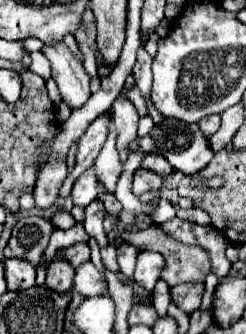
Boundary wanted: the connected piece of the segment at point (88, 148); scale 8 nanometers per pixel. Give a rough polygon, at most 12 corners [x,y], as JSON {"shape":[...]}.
{"shape":[[107,116],[97,118],[81,136],[75,168],[61,186],[61,198],[95,164],[107,138]]}

